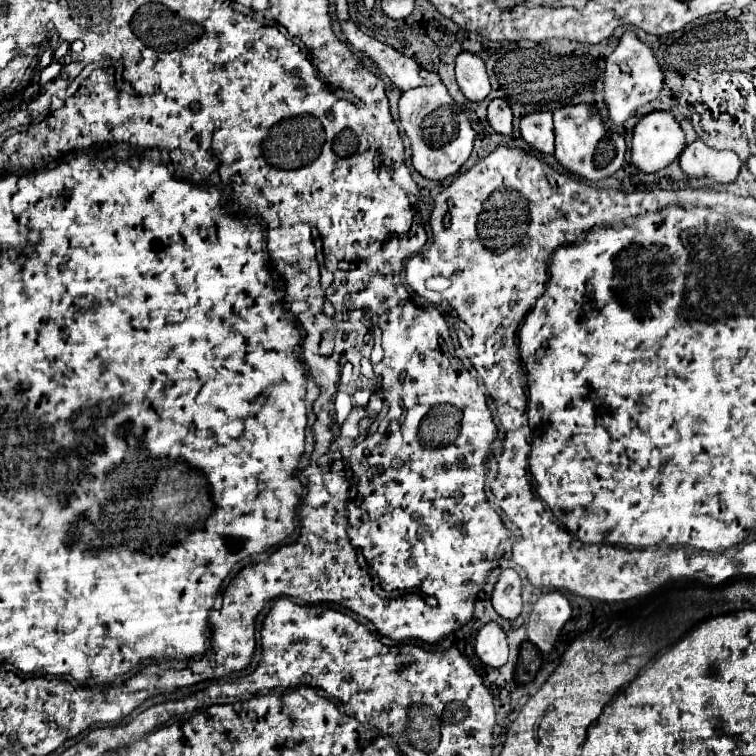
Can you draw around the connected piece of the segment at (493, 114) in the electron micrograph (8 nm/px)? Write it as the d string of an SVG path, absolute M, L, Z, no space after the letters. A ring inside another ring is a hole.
M493 99L489 103L487 121L501 135L511 135L513 133L513 113L511 113L511 107L503 99Z

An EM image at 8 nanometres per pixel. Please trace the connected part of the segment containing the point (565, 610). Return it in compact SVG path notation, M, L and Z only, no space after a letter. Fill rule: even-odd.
M561 591L543 593L535 603L527 625L527 637L543 653L551 651L561 627L572 617L572 607Z

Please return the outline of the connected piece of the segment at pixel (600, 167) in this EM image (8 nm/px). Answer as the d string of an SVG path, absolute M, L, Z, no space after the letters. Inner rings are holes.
M569 105L553 113L555 121L555 159L569 171L591 183L611 177L623 165L625 139L613 131L607 131L599 113L591 105Z

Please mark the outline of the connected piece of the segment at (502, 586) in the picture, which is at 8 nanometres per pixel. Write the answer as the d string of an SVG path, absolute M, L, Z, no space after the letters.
M515 569L501 571L501 575L495 583L493 595L491 595L491 603L493 603L495 611L505 619L515 619L521 613L521 609L523 609L521 577Z

